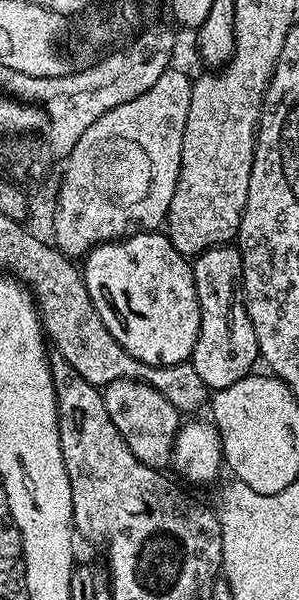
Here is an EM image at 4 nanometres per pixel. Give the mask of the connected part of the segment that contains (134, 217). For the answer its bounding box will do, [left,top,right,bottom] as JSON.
[53,68,192,260]

